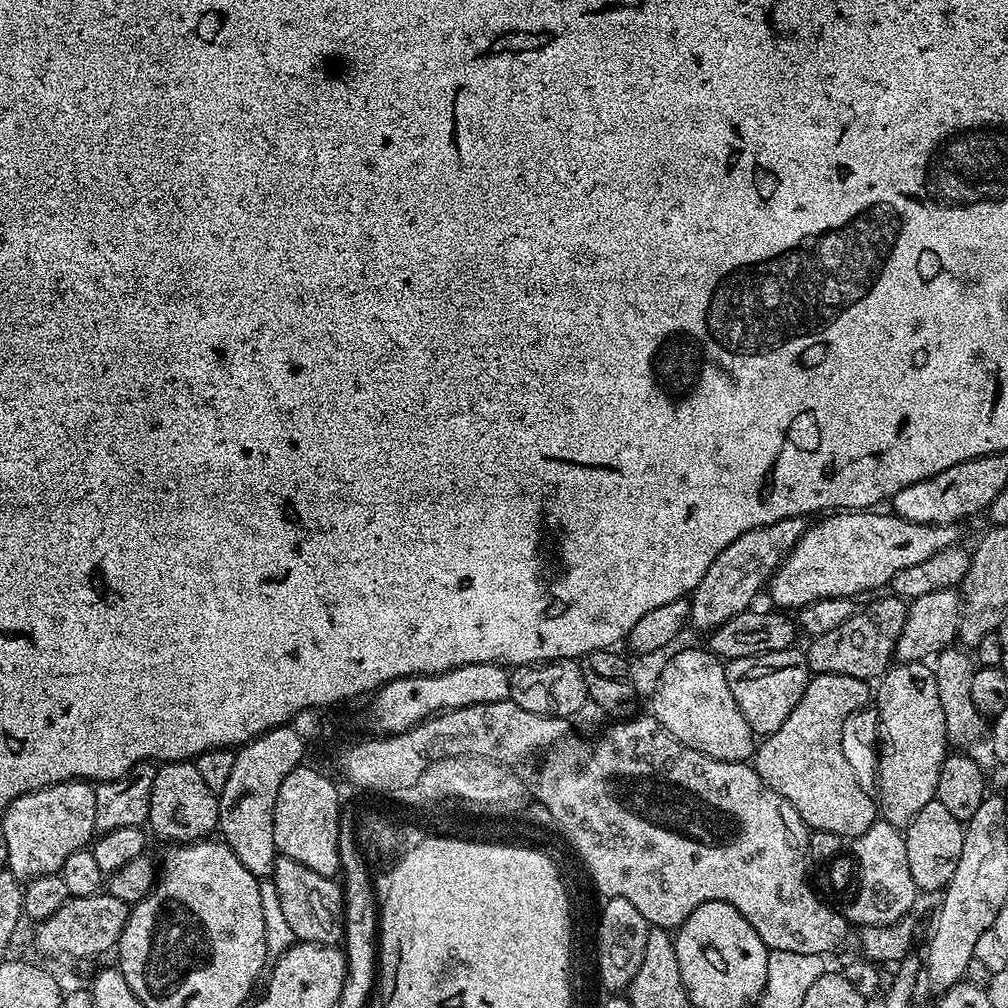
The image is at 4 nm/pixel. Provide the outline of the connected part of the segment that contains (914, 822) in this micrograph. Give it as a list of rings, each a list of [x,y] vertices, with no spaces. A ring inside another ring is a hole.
[[[936,799],[926,802],[918,814],[903,829],[906,842],[906,858],[910,862],[910,874],[914,877],[917,889],[921,893],[936,892],[947,888],[954,870],[958,867],[958,858],[962,858],[962,838],[964,824],[942,806]]]

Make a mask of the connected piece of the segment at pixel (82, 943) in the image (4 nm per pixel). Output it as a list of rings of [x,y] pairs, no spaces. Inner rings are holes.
[[[107,894],[71,897],[54,914],[35,925],[36,948],[44,956],[73,956],[76,960],[83,956],[100,956],[111,948],[113,951],[120,943],[120,935],[128,921],[129,911],[129,904]]]

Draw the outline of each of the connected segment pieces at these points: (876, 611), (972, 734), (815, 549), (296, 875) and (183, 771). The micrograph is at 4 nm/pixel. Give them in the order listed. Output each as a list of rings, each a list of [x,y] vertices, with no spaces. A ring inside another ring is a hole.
[[[895,594],[877,595],[868,605],[861,607],[842,626],[834,626],[827,634],[813,636],[807,641],[809,673],[842,674],[850,678],[858,678],[869,682],[884,675],[893,663],[896,654],[898,634],[902,634],[902,626],[906,626],[908,604]]]
[[[949,646],[939,653],[934,660],[934,671],[938,682],[938,698],[942,701],[942,715],[946,717],[946,734],[949,745],[957,753],[971,758],[979,768],[991,770],[997,767],[994,756],[992,725],[990,720],[978,712],[970,694],[974,674],[978,667],[973,653],[963,647]]]
[[[840,510],[837,511],[835,514],[828,514],[825,515],[823,518],[817,519],[820,520],[817,522],[816,525],[813,526],[812,525],[810,527],[807,527],[805,529],[805,532],[802,534],[802,538],[797,542],[797,544],[795,544],[795,546],[792,547],[792,549],[790,549],[788,551],[788,557],[786,557],[786,559],[783,560],[783,562],[780,563],[780,567],[777,568],[776,573],[774,573],[774,575],[772,575],[772,579],[768,581],[767,585],[766,585],[766,592],[769,592],[770,595],[772,595],[772,600],[775,605],[775,607],[777,609],[780,610],[792,610],[792,609],[788,609],[788,608],[793,608],[793,610],[799,610],[801,608],[806,607],[806,605],[808,604],[813,604],[814,602],[818,602],[819,600],[825,600],[826,598],[838,598],[839,596],[846,596],[849,598],[856,598],[859,597],[859,592],[872,592],[875,593],[877,590],[880,589],[876,589],[875,588],[880,588],[883,586],[888,586],[891,585],[892,579],[894,578],[894,574],[898,574],[898,570],[906,570],[906,566],[915,566],[915,564],[917,564],[917,562],[926,562],[926,558],[931,558],[931,556],[933,556],[934,554],[938,554],[938,550],[946,550],[947,548],[953,547],[953,545],[955,545],[957,543],[956,540],[959,538],[960,536],[960,528],[957,527],[957,525],[955,524],[919,524],[918,522],[906,522],[905,520],[902,519],[901,516],[895,515],[895,514],[889,514],[887,511],[884,512],[880,512],[880,511],[884,511],[884,510]]]
[[[280,856],[270,879],[278,890],[283,916],[297,941],[306,944],[339,945],[344,938],[344,893],[333,877],[314,874],[310,866]]]
[[[186,760],[164,762],[157,767],[154,786],[150,790],[150,814],[147,827],[153,828],[164,840],[173,845],[190,844],[211,837],[217,831],[220,819],[217,793],[206,786],[195,763]]]

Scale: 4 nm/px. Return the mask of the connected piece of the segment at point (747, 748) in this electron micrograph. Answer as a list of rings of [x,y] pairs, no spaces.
[[[684,648],[676,652],[664,664],[660,677],[656,680],[656,689],[652,692],[651,715],[674,739],[682,742],[687,748],[704,752],[715,760],[725,760],[742,764],[753,759],[758,747],[757,737],[750,730],[746,718],[742,718],[742,710],[738,710],[738,702],[734,702],[734,694],[730,694],[730,686],[726,682],[724,664],[719,656],[700,648]]]

